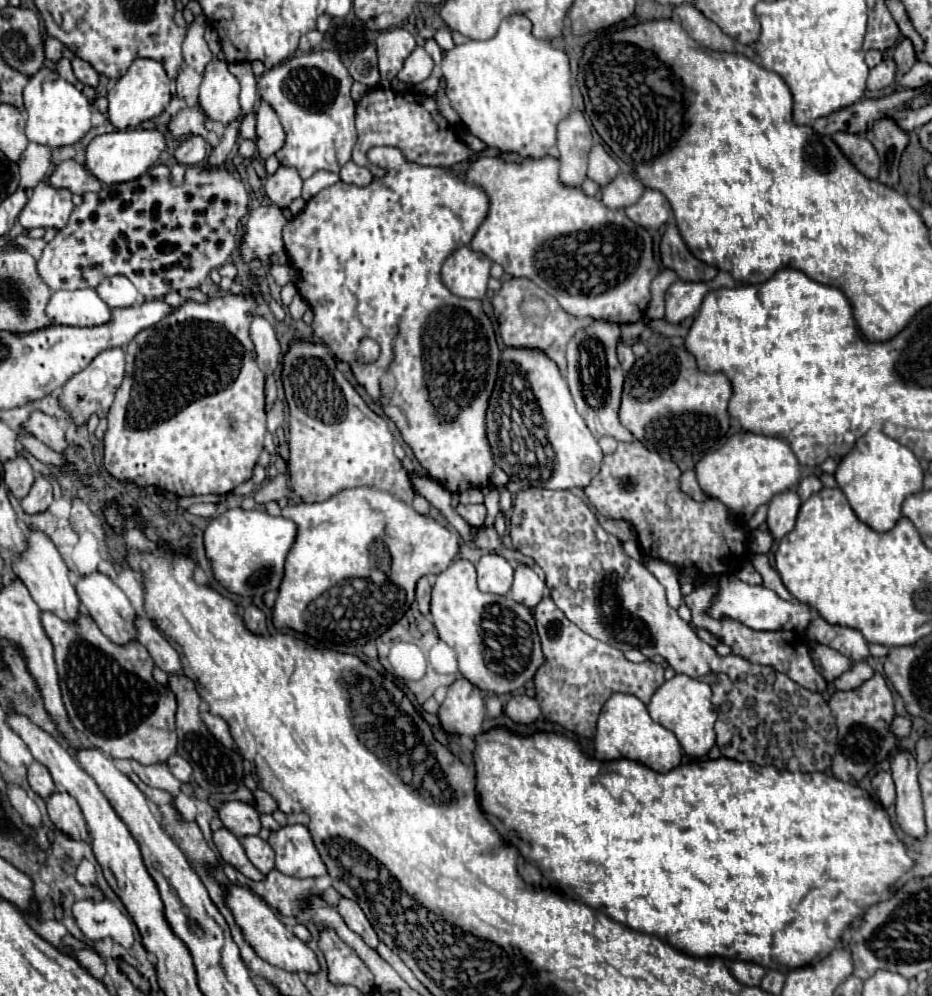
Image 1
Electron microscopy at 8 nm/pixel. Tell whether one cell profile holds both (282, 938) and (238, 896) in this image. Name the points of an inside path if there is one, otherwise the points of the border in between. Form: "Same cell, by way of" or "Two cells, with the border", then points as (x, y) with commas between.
Same cell, by way of (264, 912)

